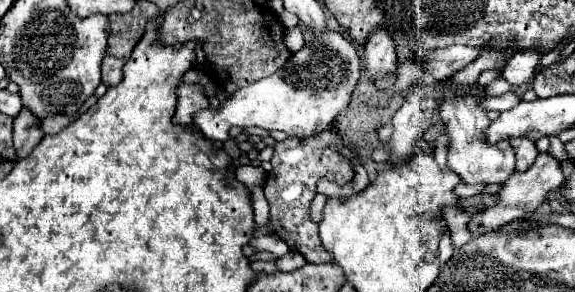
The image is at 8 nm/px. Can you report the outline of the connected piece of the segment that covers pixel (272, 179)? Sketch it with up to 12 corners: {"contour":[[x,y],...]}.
{"contour":[[334,129],[276,141],[264,195],[274,233],[308,263],[332,261],[308,217],[318,179],[348,183]]}

